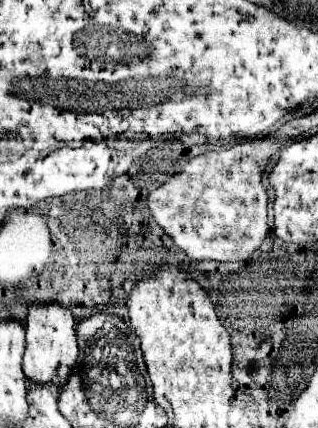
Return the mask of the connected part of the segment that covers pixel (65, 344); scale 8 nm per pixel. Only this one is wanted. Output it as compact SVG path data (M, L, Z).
M32 305L26 319L26 351L24 351L24 375L32 385L52 383L64 387L68 383L72 367L78 359L78 343L74 331L74 317L62 305Z

